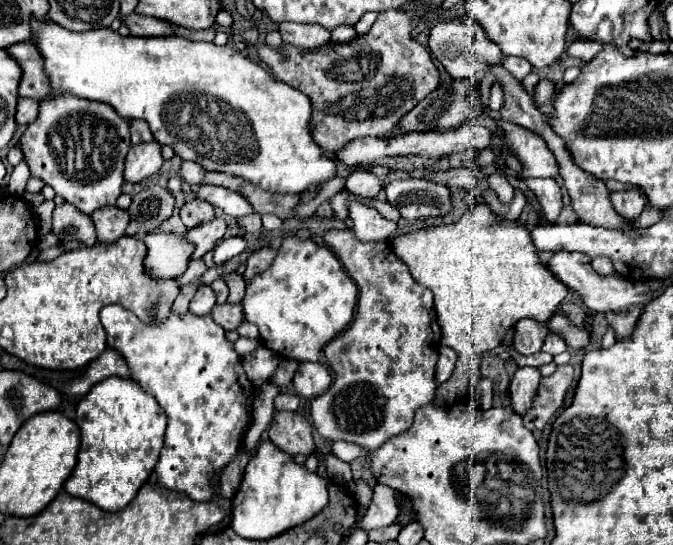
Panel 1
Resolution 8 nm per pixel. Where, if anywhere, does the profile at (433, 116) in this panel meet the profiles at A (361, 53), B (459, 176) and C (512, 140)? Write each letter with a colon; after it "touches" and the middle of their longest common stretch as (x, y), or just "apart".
A: touches (417, 103)
B: apart
C: apart

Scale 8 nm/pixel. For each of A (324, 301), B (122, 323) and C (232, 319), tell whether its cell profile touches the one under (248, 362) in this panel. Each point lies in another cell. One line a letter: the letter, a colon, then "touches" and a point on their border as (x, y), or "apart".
A: touches (270, 349)
B: touches (241, 364)
C: apart

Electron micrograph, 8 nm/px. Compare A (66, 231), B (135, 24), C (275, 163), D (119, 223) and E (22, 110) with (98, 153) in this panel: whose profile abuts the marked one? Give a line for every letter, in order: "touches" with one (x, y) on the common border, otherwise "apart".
A: touches (76, 208)
B: apart
C: touches (94, 101)
D: touches (100, 207)
E: touches (37, 113)

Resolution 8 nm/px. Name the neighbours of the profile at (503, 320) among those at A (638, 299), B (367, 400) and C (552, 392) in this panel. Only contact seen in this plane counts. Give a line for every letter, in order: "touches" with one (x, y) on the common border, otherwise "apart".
A: touches (557, 278)
B: touches (421, 285)
C: apart

